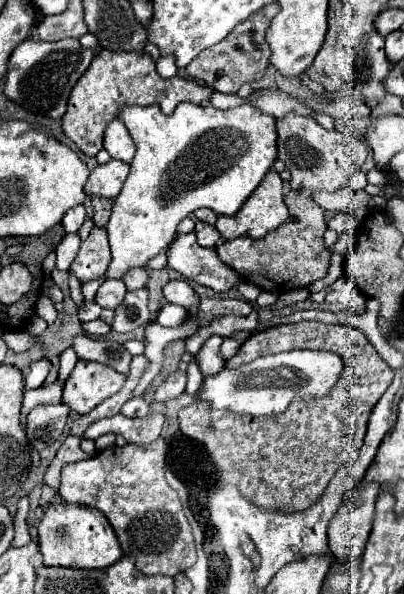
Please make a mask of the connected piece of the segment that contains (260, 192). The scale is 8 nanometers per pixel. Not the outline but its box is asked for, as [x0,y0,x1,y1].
[216,169,288,241]

